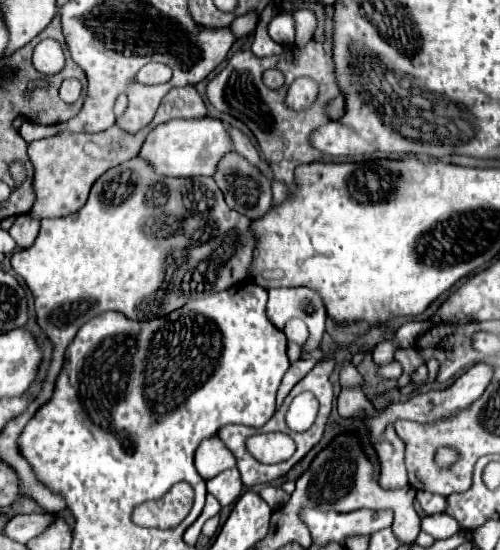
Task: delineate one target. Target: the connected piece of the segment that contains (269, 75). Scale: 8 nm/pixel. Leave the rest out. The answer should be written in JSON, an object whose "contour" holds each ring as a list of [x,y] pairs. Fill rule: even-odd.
{"contour":[[[267,70],[263,74],[263,82],[269,86],[269,88],[281,88],[283,82],[285,82],[285,76],[279,72],[279,70]]]}

